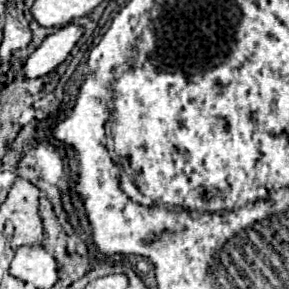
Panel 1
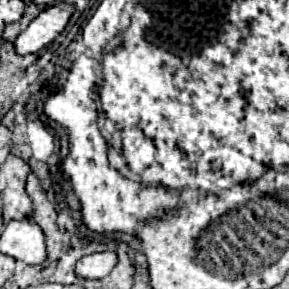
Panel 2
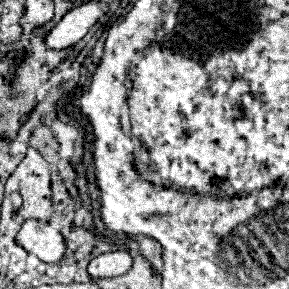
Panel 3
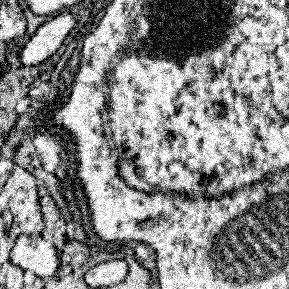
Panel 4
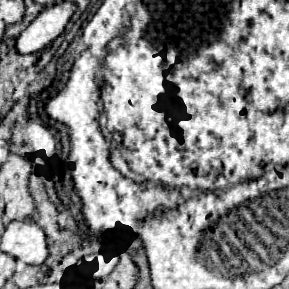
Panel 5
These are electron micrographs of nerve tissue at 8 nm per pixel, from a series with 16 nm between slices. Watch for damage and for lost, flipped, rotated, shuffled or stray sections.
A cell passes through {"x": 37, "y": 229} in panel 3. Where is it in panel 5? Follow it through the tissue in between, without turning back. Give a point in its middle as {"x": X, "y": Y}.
{"x": 26, "y": 241}

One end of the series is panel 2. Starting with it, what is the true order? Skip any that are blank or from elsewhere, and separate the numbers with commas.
2, 5, 1, 4, 3

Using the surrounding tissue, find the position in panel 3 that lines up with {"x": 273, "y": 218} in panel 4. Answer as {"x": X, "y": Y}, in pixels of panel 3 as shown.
{"x": 281, "y": 225}

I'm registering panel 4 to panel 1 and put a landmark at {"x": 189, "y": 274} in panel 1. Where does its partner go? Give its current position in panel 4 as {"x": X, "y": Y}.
{"x": 188, "y": 259}

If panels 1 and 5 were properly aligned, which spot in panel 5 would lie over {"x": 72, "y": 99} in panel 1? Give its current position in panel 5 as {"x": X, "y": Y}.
{"x": 66, "y": 75}

